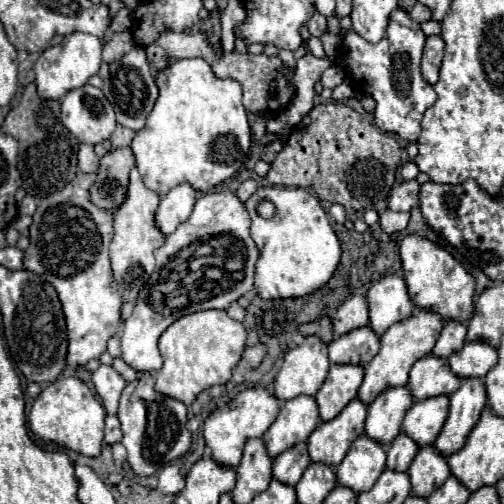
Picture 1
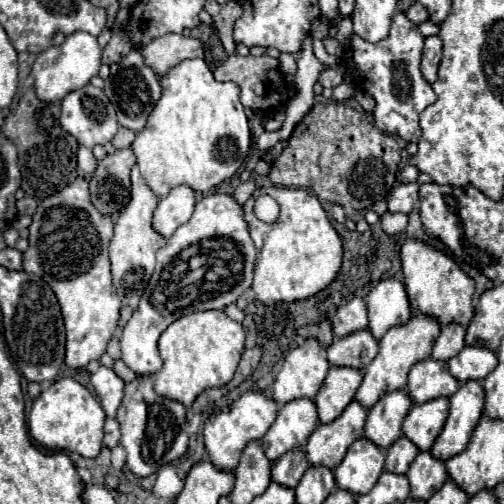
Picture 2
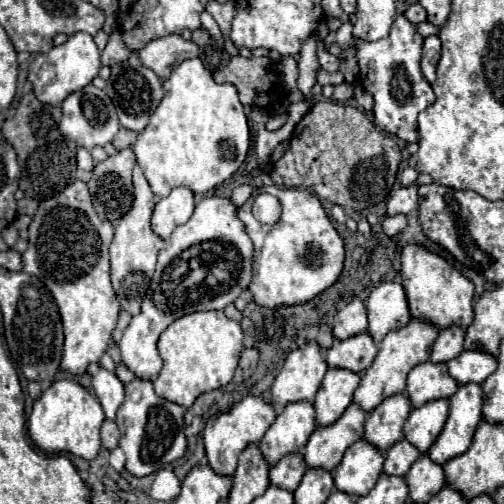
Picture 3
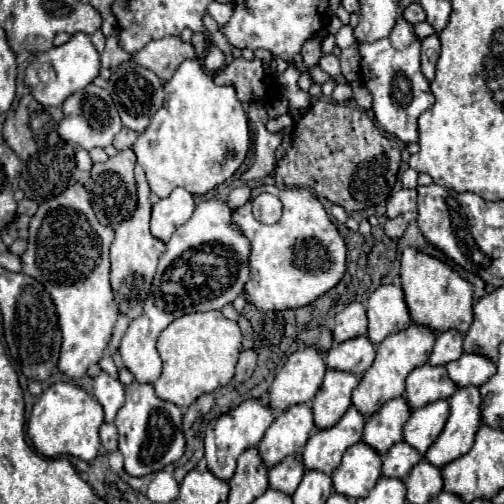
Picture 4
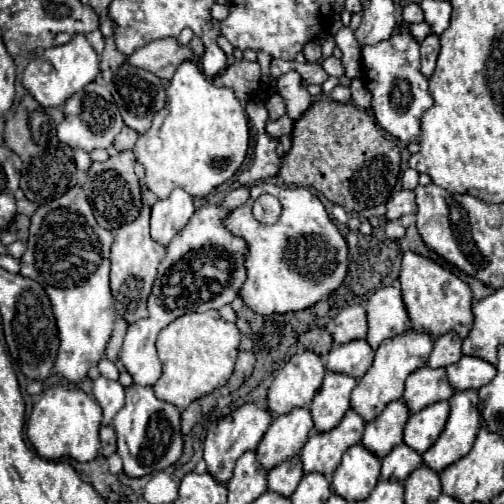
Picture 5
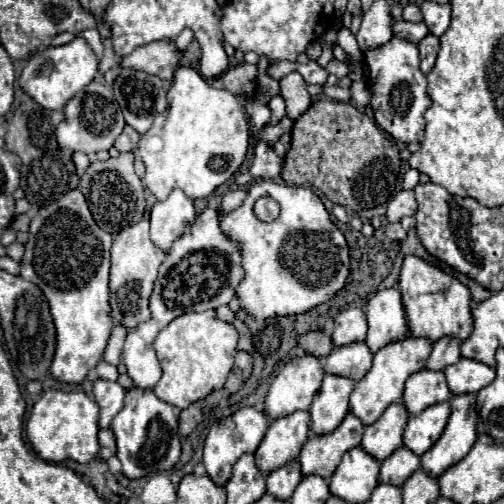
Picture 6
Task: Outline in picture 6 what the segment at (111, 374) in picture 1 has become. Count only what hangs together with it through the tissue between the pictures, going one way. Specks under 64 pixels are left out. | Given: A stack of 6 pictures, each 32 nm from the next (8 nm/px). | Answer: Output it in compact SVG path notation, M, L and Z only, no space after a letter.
M102 378L94 382L94 398L100 406L100 428L108 428L112 418L120 412L120 408L124 406L124 394L126 390L118 382Z

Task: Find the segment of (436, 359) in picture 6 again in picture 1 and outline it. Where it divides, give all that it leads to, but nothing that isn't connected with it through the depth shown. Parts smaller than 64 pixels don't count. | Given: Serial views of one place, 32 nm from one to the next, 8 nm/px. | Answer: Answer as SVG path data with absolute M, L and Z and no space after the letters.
M446 320L432 354L448 358L452 352L456 352L456 348L462 348L464 340L466 340L466 324L460 320Z

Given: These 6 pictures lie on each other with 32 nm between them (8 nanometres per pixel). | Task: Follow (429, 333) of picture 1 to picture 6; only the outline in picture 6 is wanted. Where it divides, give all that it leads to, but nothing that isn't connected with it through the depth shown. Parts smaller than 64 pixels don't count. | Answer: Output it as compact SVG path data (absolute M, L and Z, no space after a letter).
M408 334L408 336L404 336L404 338L396 340L396 342L390 342L390 344L382 346L374 354L374 364L368 370L368 374L352 390L350 412L356 412L356 416L360 416L360 420L364 424L376 422L382 416L384 408L388 408L388 404L402 400L406 378L426 366L426 360L428 360L430 352L432 352L432 342L428 338L412 336L412 334Z

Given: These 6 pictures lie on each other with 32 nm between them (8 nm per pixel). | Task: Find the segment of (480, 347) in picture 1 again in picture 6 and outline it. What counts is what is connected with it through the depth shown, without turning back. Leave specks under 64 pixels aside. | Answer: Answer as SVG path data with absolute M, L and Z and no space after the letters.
M460 358L460 362L448 366L444 374L452 392L464 394L464 392L478 392L480 388L484 388L484 384L490 384L496 376L496 370L480 360Z

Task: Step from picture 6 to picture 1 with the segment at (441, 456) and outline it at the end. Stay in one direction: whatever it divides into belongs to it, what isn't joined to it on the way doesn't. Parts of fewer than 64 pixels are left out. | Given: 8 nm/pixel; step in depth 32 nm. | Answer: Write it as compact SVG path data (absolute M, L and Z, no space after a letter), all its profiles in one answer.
M466 378L462 386L450 396L450 414L448 420L434 442L436 450L442 456L450 456L464 444L468 432L480 418L480 412L486 406L486 392L484 382L480 378Z

